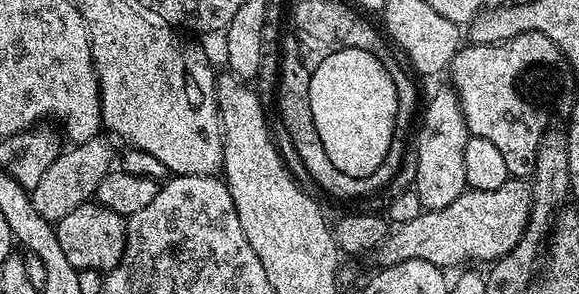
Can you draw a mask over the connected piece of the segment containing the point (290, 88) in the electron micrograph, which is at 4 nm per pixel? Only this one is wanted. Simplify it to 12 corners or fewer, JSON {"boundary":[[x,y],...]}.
{"boundary":[[294,33],[283,38],[279,118],[316,184],[351,182],[325,156],[309,108],[312,67]]}

